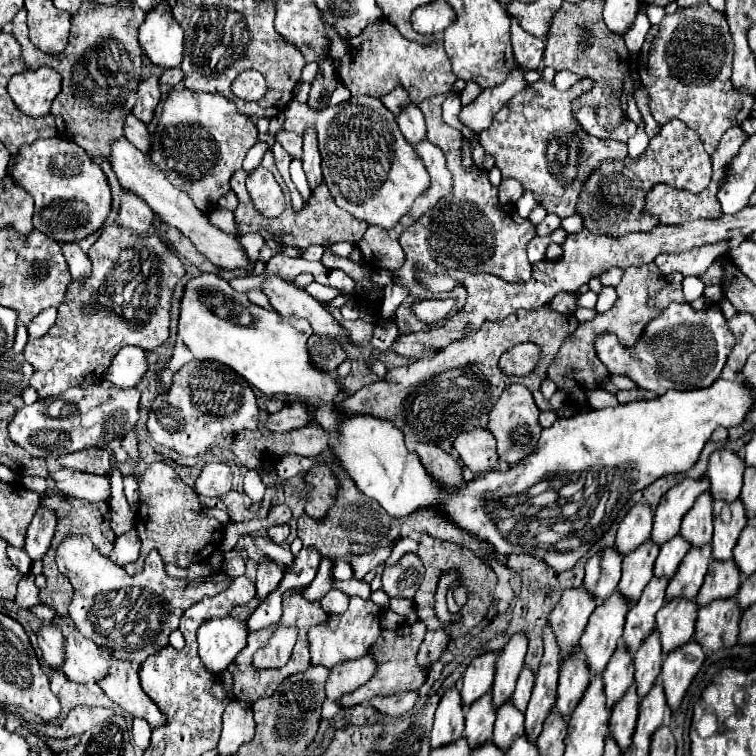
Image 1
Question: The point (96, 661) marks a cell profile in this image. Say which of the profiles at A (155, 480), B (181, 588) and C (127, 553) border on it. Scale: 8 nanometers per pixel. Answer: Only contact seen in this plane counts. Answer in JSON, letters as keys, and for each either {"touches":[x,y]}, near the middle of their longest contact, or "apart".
{"A":"apart","B":{"touches":[95,644]},"C":"apart"}

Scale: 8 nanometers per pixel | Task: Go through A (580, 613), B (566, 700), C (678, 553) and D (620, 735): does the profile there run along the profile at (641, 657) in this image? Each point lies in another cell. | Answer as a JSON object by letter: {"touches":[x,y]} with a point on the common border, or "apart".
{"A":"apart","B":"apart","C":"apart","D":{"touches":[637,693]}}

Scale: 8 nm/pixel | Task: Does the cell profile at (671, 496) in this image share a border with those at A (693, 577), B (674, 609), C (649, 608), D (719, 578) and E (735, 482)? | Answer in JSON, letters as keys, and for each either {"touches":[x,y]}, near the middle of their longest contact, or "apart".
{"A":"apart","B":"apart","C":"apart","D":"apart","E":{"touches":[708,482]}}

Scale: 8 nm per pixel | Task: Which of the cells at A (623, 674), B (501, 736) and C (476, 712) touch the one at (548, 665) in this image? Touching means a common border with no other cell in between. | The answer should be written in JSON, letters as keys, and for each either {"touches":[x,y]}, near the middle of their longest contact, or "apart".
{"A":"apart","B":{"touches":[524,724]},"C":"apart"}

